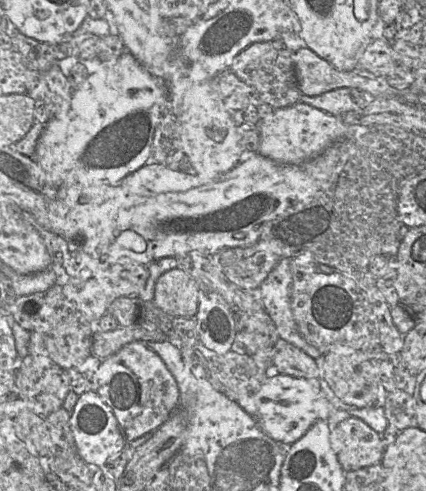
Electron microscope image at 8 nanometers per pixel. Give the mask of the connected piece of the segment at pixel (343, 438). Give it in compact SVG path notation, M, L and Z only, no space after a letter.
M353 416L332 429L330 442L345 472L380 463L385 450L381 435Z

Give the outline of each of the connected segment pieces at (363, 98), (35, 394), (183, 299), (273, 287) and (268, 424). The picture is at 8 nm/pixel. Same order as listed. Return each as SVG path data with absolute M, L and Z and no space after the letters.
M337 88L317 96L301 95L300 102L309 104L328 114L341 116L349 111L361 110L375 98L357 88Z
M28 354L17 364L14 393L39 416L63 406L71 390L70 374L52 359Z
M178 267L158 278L154 289L154 304L170 317L195 317L201 295L197 282Z
M283 258L261 284L261 302L273 320L280 338L300 348L312 358L318 359L323 354L306 341L293 316L291 308L293 281L291 259Z
M285 374L268 377L256 394L257 421L263 431L277 442L293 444L318 420L327 420L332 404L322 389L322 378L306 379Z

